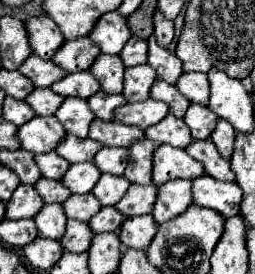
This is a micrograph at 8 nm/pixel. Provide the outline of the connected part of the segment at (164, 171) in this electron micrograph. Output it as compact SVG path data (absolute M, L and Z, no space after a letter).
M160 145L154 153L154 185L162 185L170 179L196 179L204 175L204 167L194 161L186 151L170 145Z

